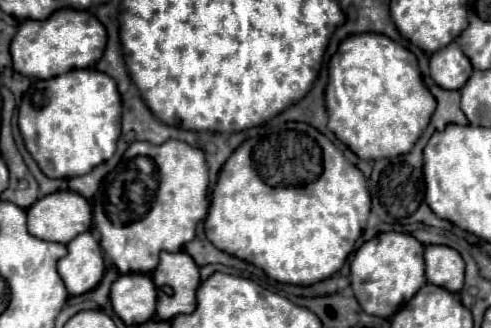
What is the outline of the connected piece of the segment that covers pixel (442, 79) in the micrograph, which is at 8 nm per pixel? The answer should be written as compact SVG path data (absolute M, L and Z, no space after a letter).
M458 43L446 45L430 57L430 77L442 89L458 89L472 75L472 65L458 47Z

